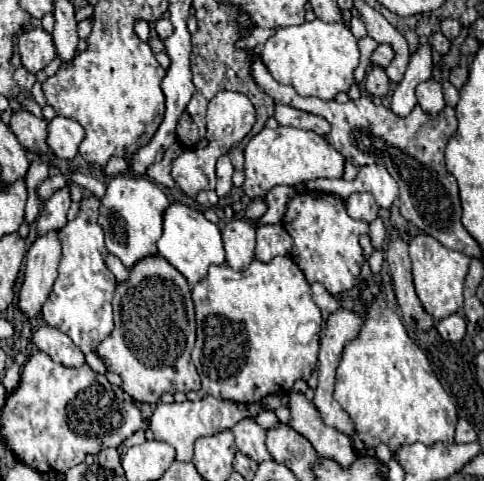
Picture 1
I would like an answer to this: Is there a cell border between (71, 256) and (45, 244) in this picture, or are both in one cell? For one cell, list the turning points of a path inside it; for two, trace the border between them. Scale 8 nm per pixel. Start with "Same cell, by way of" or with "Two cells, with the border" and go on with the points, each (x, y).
Two cells, with the border (41, 312), (58, 276), (58, 267), (61, 259), (61, 243), (58, 237), (58, 230)

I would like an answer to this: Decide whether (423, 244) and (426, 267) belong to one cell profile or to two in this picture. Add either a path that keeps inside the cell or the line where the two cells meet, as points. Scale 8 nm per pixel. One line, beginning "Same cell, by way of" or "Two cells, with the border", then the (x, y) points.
Same cell, by way of (422, 260)

